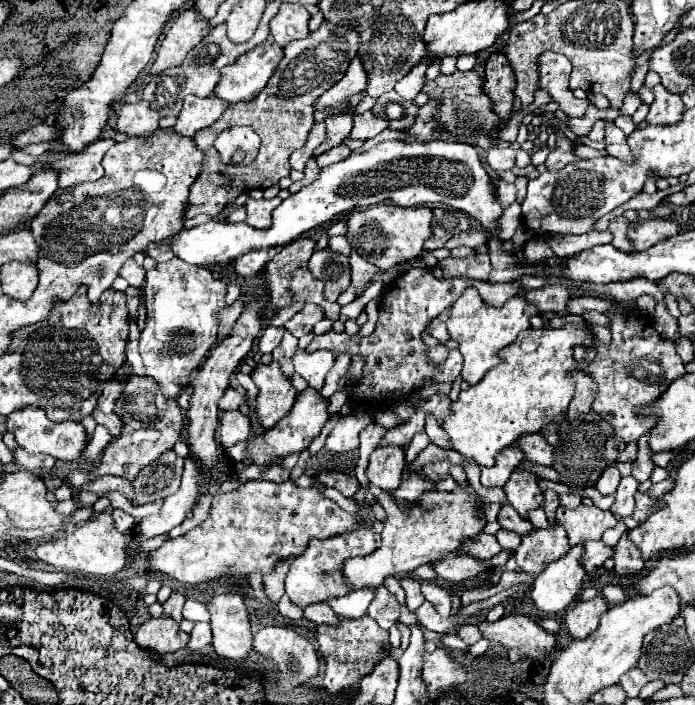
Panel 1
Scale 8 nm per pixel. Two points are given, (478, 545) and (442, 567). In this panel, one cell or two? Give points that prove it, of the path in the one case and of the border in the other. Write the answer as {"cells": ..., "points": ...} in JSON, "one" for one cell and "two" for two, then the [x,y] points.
{"cells":"two","points":[[460,553],[462,553],[462,555],[472,556],[477,560],[486,561]]}

